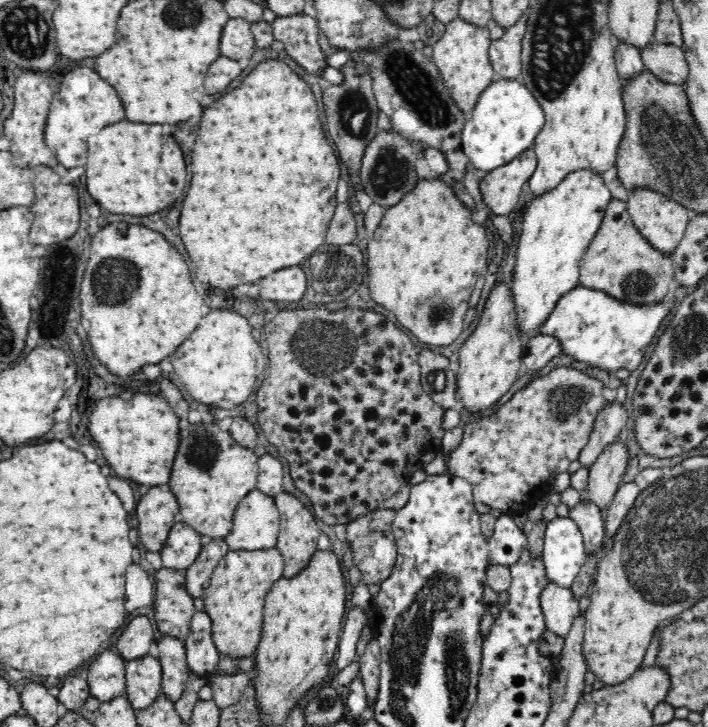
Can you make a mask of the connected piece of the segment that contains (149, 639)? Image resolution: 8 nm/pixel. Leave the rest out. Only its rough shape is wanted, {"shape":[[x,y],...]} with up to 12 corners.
{"shape":[[146,615],[134,618],[118,638],[125,661],[148,655],[154,626]]}

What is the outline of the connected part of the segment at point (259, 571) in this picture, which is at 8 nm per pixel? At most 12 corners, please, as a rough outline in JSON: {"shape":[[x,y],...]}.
{"shape":[[277,547],[232,550],[202,597],[219,654],[250,657]]}

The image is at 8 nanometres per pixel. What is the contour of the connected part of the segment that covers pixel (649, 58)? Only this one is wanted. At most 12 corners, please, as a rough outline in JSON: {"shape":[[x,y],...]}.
{"shape":[[650,43],[641,59],[658,80],[684,85],[684,49]]}

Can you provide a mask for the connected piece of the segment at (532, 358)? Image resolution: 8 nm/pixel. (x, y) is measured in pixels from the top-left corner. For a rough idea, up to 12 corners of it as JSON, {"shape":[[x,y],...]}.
{"shape":[[526,339],[522,374],[538,372],[562,351],[560,339]]}

